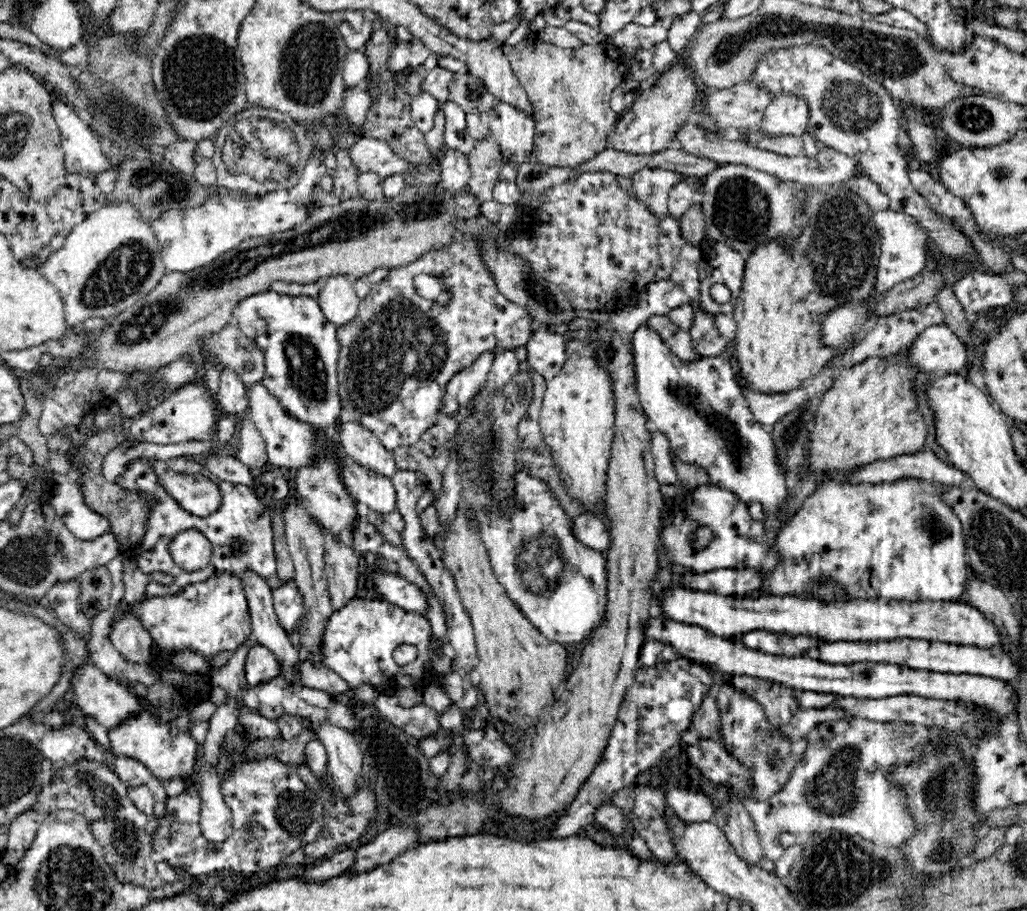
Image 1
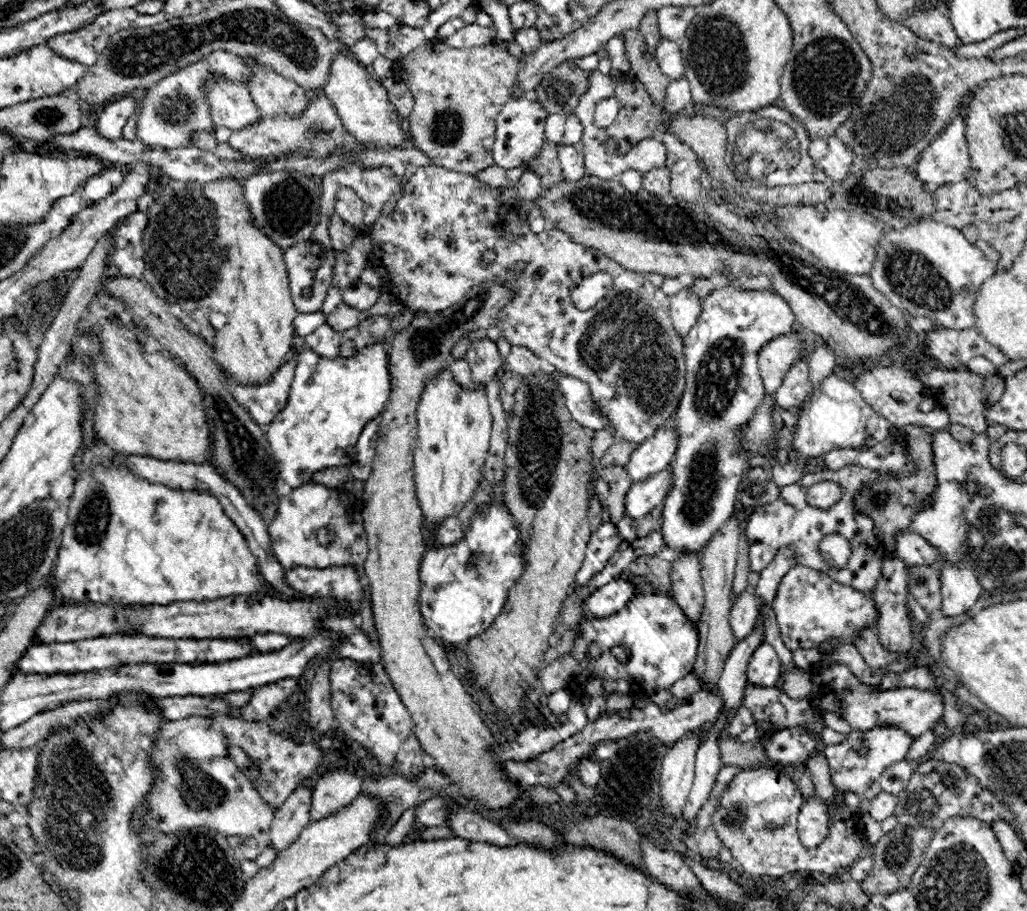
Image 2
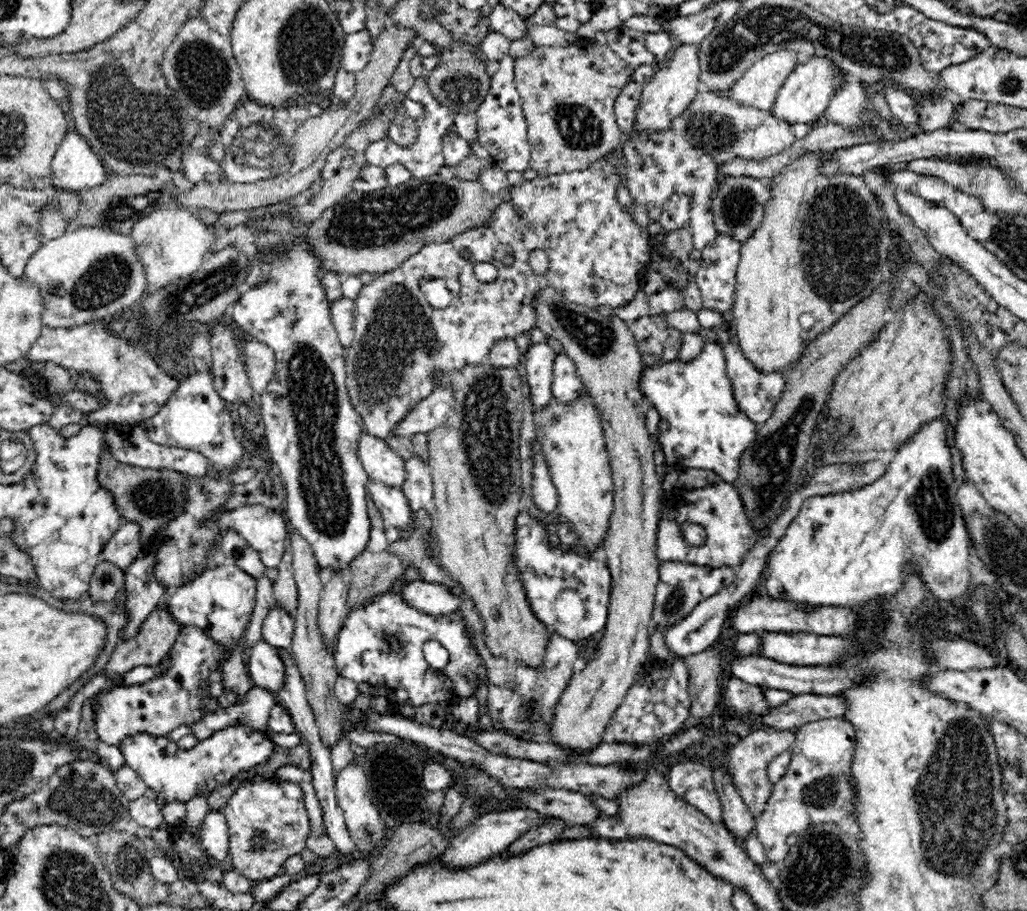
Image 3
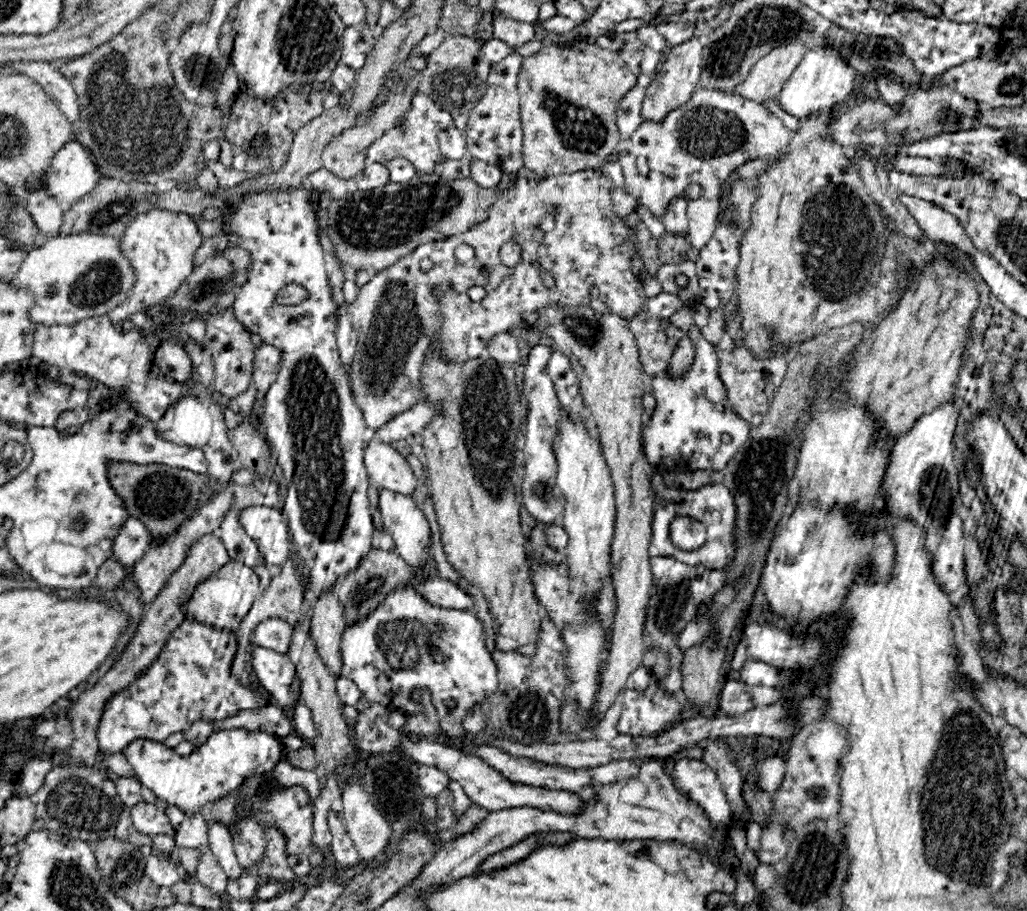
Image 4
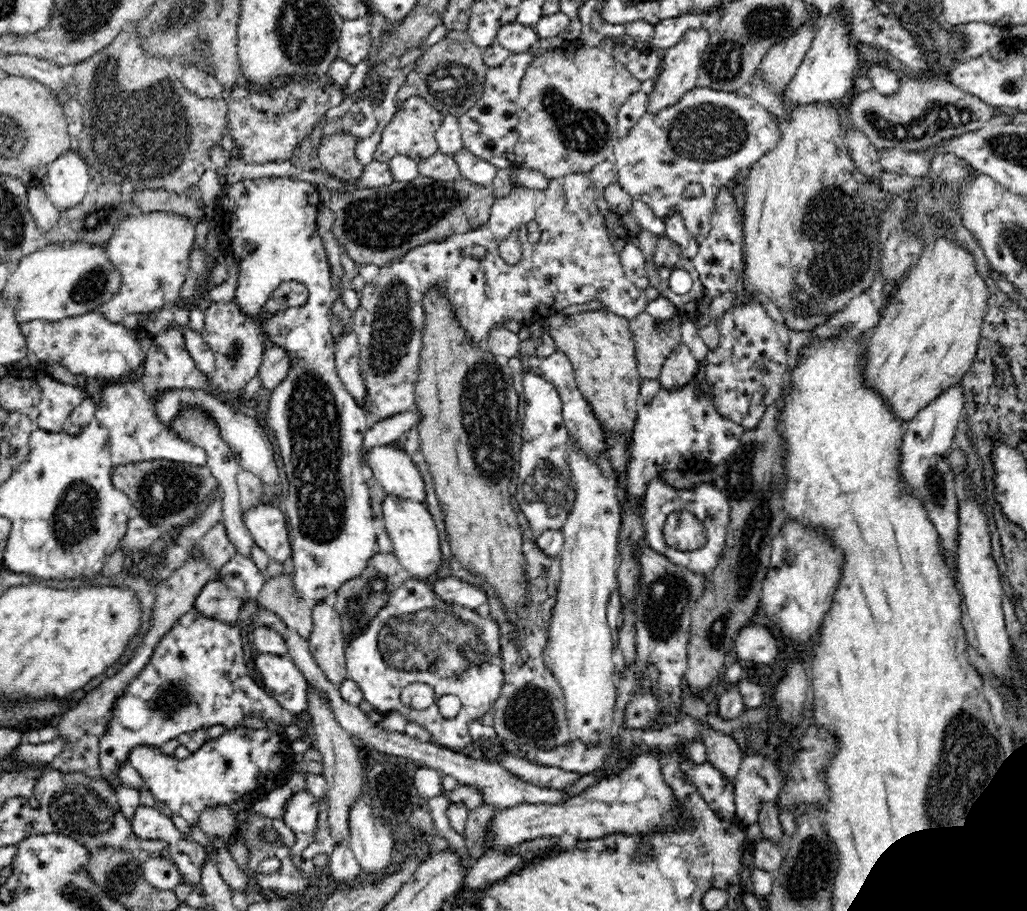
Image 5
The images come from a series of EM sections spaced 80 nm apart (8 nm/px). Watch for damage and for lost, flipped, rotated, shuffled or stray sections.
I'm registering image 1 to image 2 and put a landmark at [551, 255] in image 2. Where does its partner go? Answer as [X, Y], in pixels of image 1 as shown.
[475, 255]

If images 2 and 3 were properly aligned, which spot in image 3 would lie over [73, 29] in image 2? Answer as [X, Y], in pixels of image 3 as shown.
[953, 29]

